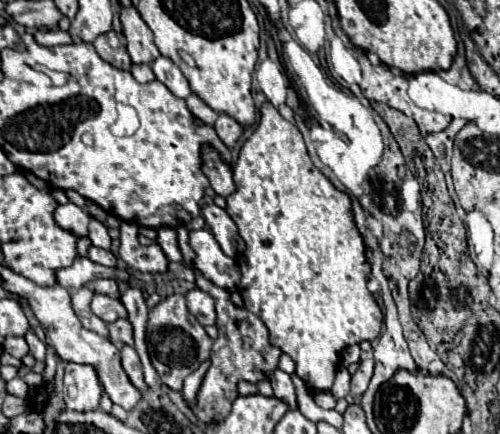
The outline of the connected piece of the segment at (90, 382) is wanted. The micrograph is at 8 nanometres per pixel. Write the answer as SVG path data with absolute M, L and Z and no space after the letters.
M65 364L63 384L68 391L65 396L67 408L75 412L93 412L99 408L103 388L91 366Z

